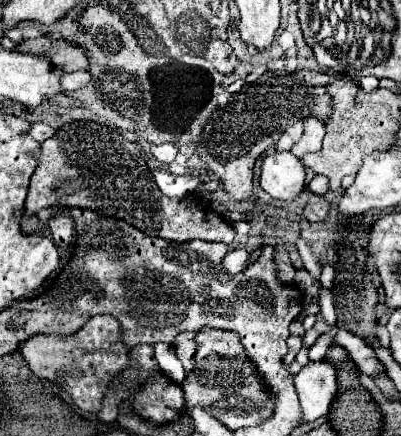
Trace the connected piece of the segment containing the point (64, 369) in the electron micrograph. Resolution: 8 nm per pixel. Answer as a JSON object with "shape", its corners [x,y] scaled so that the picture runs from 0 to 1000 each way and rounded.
{"shape":[[[239,722],[229,727],[207,755],[167,778],[152,778],[142,768],[82,768],[62,778],[42,810],[57,819],[67,842],[107,869],[142,869],[157,865],[162,897],[177,906],[177,915],[207,938],[242,947],[252,938],[252,915],[262,906],[262,892],[272,888],[277,869],[322,837],[317,814],[322,800],[307,791],[297,768],[297,741],[277,732],[277,722]]]}

